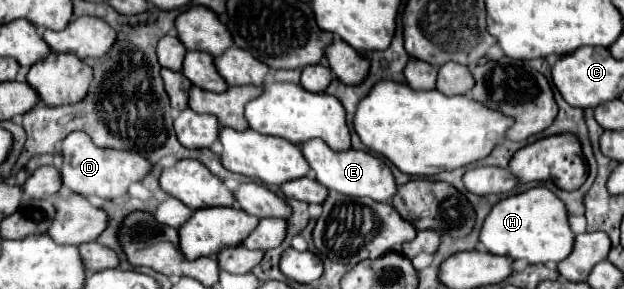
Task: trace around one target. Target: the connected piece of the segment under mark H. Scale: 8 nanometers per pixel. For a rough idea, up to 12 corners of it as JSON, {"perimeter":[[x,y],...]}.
{"perimeter":[[546,187],[498,201],[478,237],[530,263],[570,255],[564,203]]}

